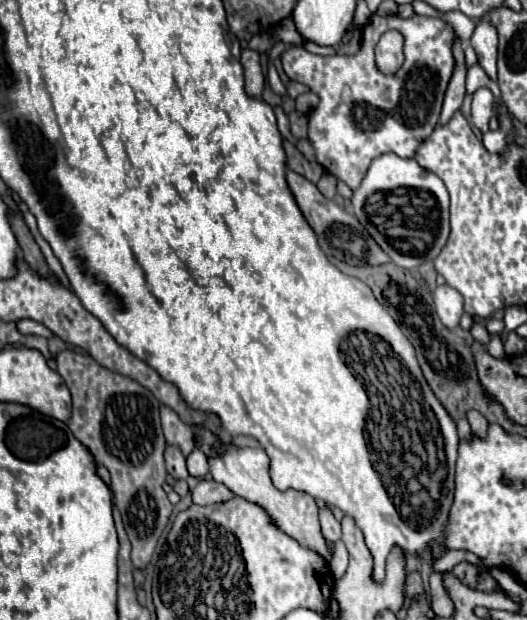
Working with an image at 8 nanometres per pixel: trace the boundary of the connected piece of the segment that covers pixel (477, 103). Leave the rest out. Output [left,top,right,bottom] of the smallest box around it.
[470,89,494,133]

